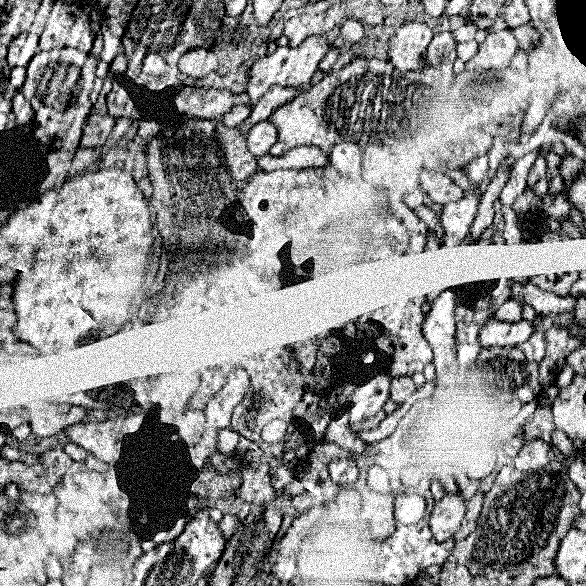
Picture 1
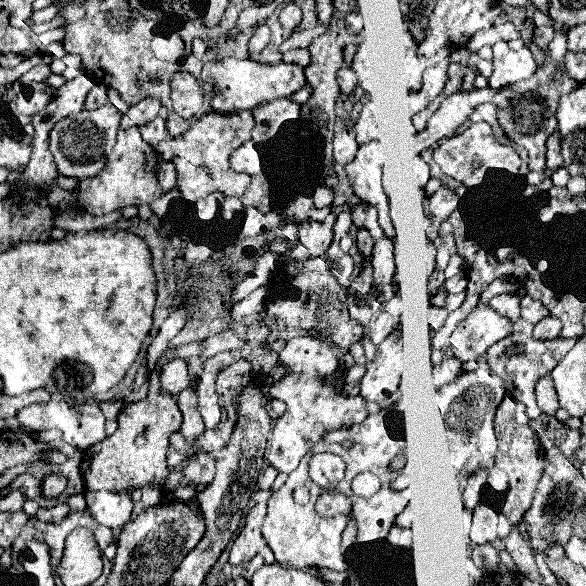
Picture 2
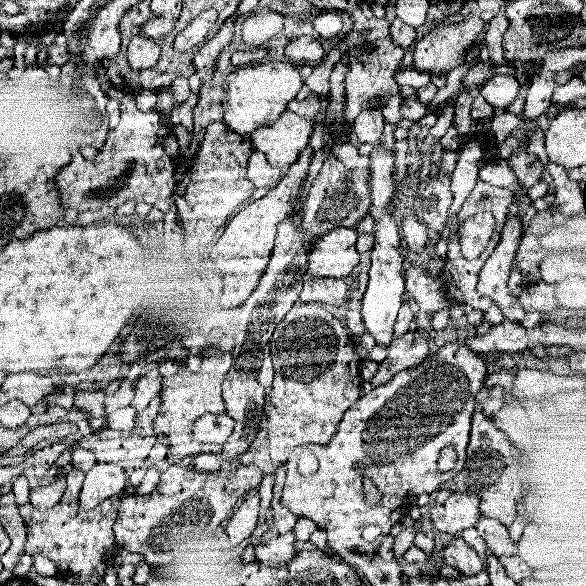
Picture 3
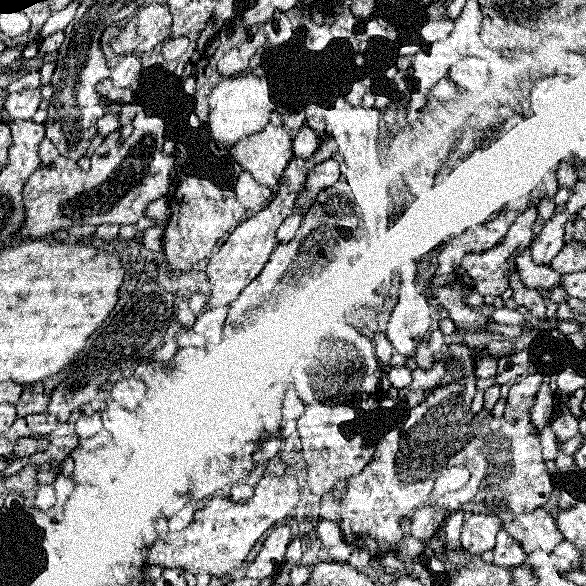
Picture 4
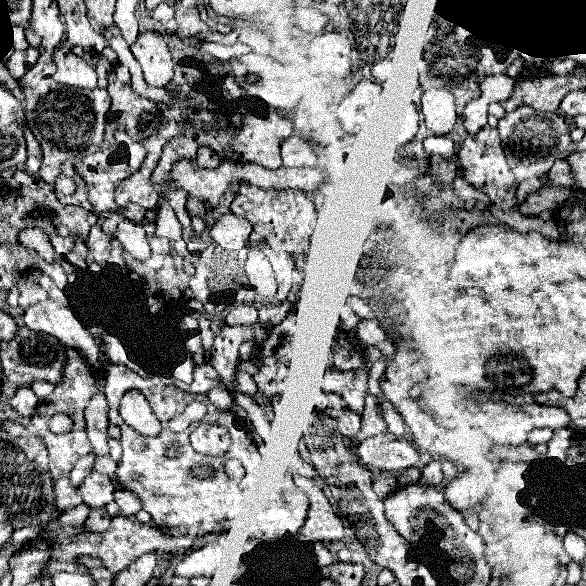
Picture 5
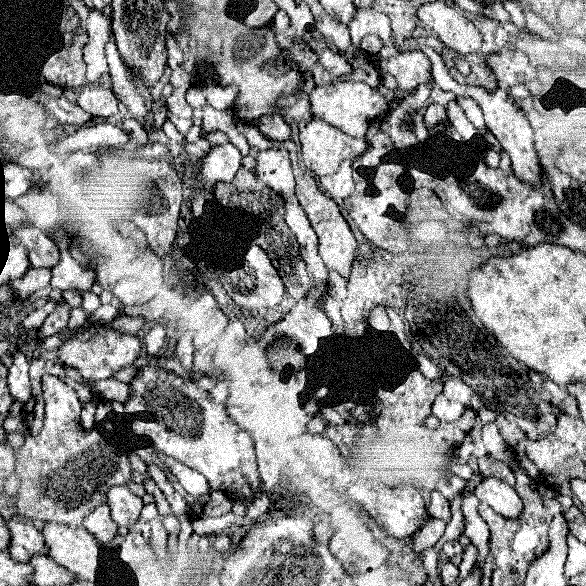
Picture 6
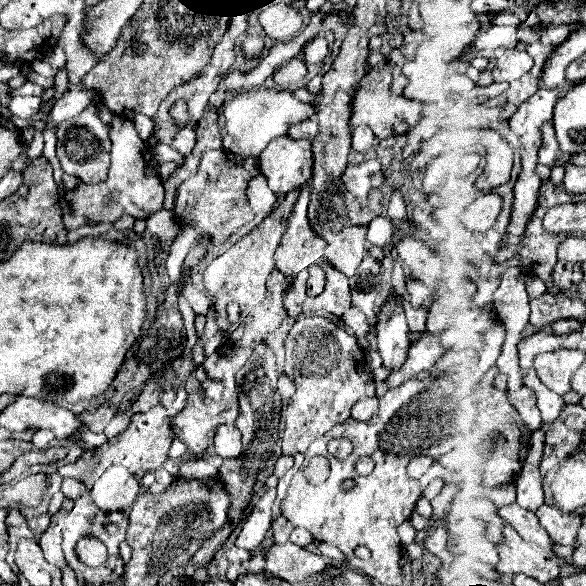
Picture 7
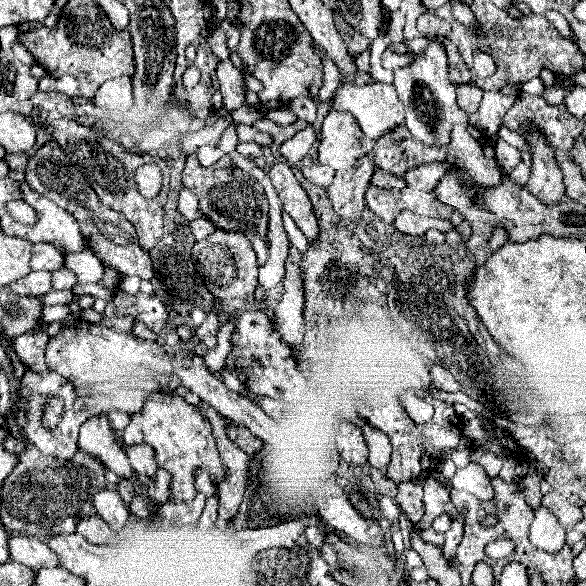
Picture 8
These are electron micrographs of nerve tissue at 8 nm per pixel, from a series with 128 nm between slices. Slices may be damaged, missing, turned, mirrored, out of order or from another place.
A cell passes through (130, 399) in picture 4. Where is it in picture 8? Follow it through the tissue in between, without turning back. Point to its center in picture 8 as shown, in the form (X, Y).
(441, 378)

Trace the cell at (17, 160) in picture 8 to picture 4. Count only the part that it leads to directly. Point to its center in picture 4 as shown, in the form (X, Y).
(568, 175)

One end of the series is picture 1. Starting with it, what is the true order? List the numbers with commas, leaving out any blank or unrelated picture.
1, 5, 2, 7, 3, 4, 6, 8

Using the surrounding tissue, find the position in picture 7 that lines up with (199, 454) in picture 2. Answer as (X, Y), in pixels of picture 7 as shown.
(215, 438)

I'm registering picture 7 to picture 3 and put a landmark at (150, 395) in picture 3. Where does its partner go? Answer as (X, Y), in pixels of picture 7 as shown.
(141, 419)

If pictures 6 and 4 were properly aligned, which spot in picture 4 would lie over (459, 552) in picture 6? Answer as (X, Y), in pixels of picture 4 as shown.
(166, 571)

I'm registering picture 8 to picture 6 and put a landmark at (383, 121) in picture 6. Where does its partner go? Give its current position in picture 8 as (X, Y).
(395, 116)

